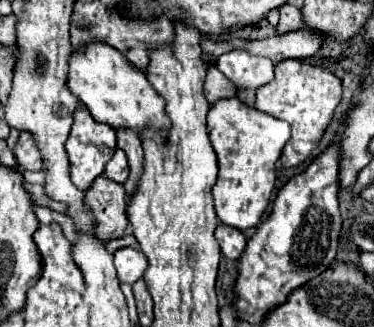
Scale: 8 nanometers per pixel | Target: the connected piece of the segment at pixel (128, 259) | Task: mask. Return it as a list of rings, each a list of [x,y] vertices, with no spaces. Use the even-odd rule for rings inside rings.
[[[122,248],[114,254],[114,266],[118,270],[118,280],[134,284],[140,280],[148,268],[148,258],[136,248]]]

